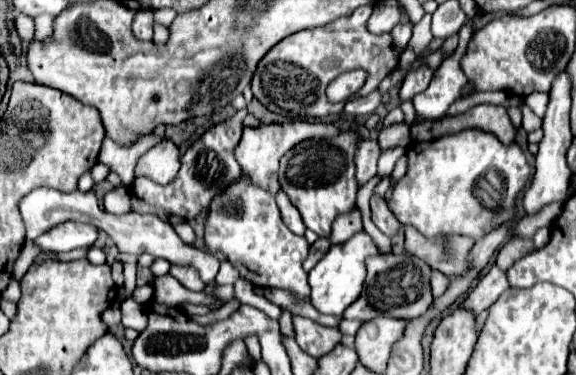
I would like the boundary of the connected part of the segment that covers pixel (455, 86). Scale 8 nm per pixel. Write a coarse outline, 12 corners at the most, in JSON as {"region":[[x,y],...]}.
{"region":[[472,20],[460,42],[412,98],[416,114],[436,120],[460,98],[468,78],[460,58],[472,38]]}

